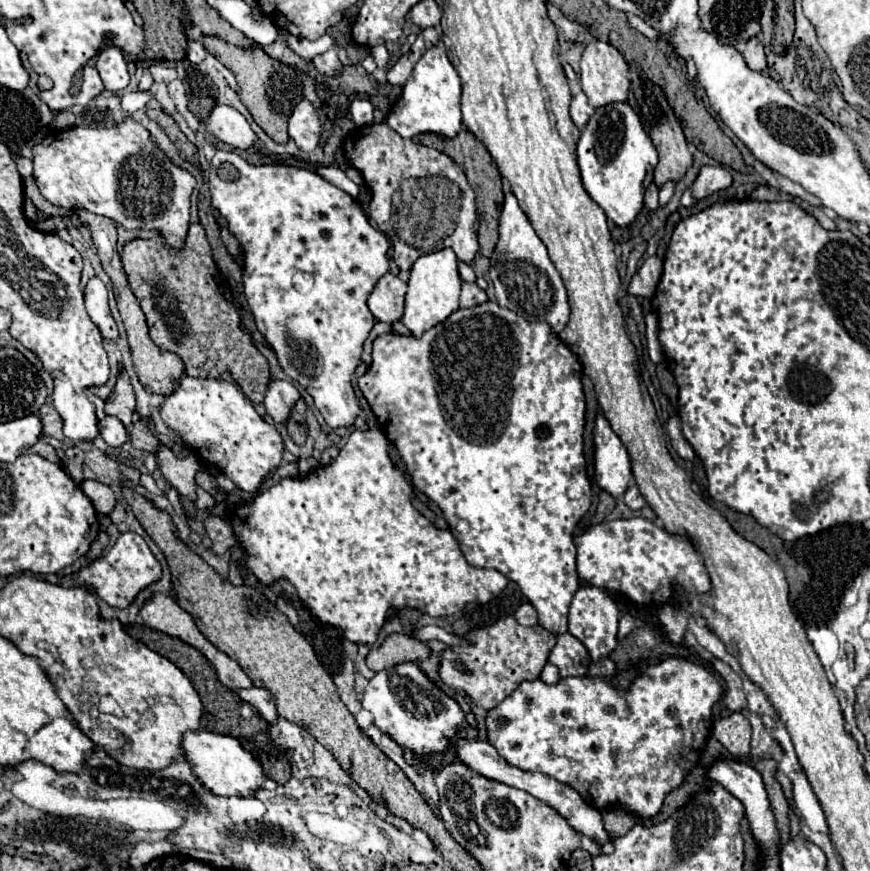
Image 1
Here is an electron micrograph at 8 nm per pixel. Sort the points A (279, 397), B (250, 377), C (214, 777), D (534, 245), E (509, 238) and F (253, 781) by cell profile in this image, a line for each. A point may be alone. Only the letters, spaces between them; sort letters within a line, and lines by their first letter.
A
B
C F
D E

